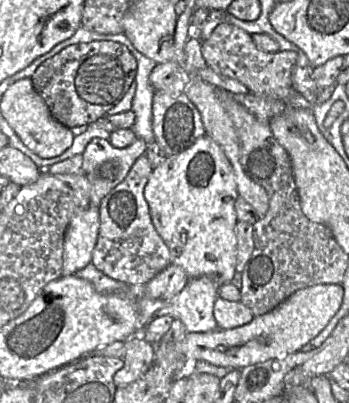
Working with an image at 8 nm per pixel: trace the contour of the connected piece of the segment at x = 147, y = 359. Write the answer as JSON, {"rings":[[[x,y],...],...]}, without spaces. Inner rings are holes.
{"rings":[[[132,336],[124,341],[124,366],[115,373],[117,387],[127,385],[142,377],[155,361],[155,345],[141,336]]]}

